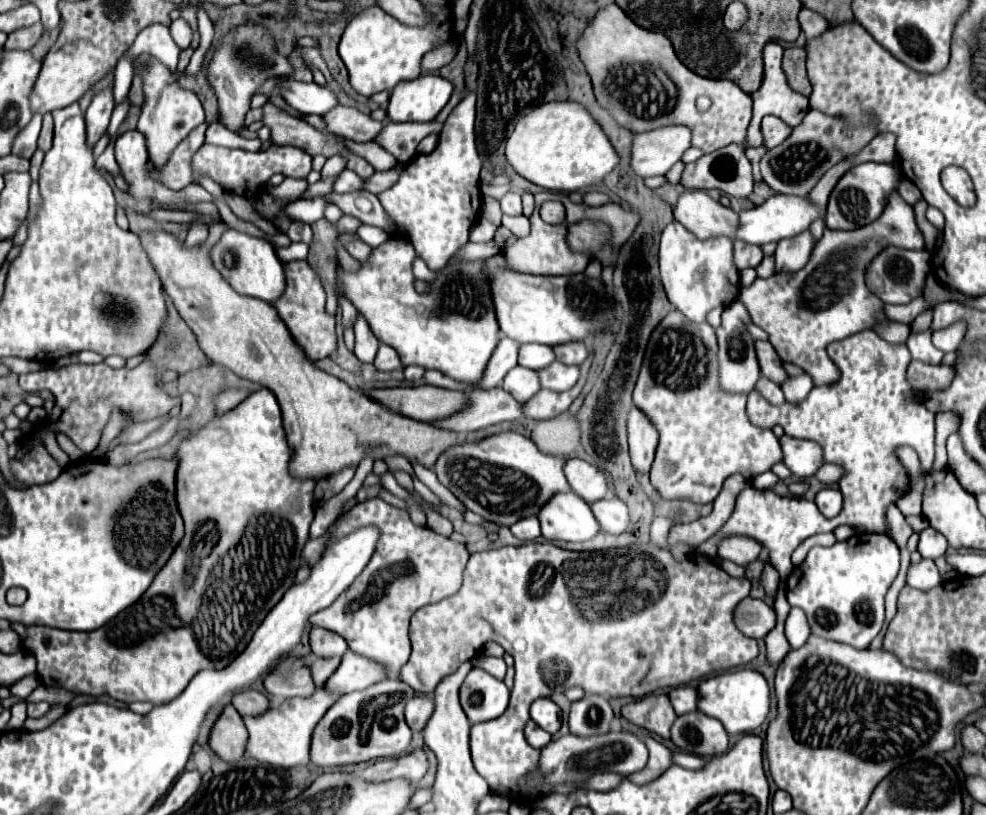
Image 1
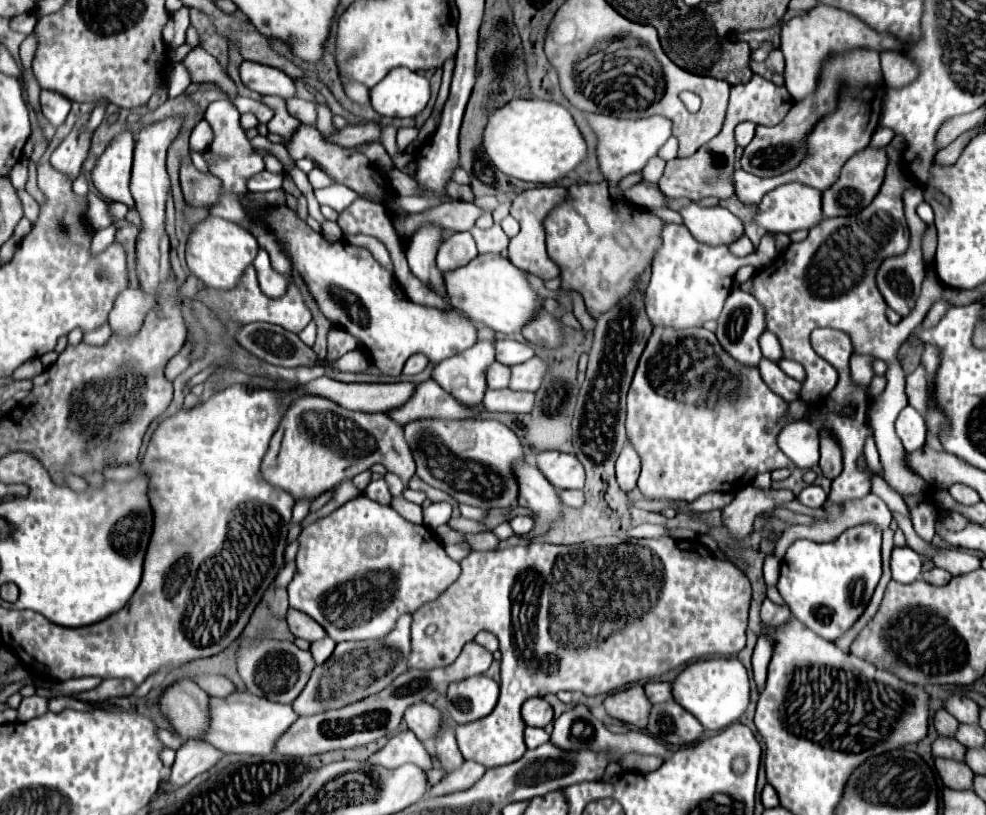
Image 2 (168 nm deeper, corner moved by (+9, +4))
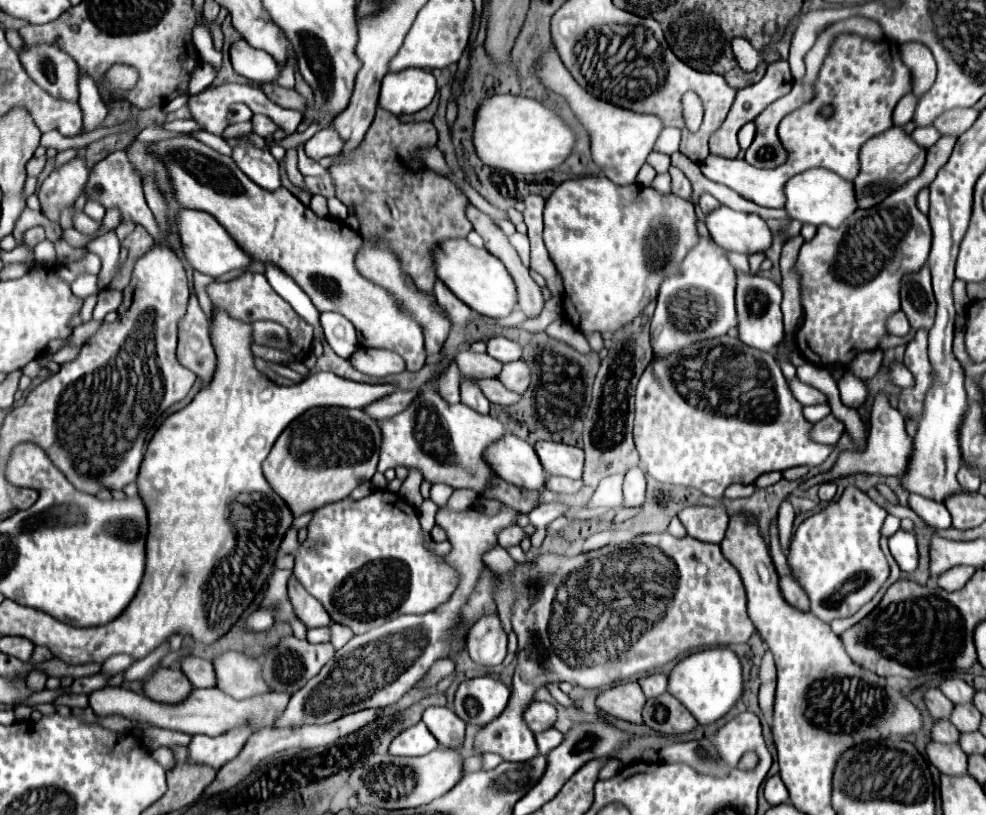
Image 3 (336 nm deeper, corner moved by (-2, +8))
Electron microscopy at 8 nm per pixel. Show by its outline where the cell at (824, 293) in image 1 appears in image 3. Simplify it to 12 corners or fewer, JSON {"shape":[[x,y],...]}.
{"shape":[[922,172],[802,244],[796,348],[848,368],[880,348],[902,272],[922,268]]}

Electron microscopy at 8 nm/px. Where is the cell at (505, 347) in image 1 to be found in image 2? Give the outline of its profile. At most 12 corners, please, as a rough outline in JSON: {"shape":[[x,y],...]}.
{"shape":[[493,342],[443,360],[433,380],[461,404],[481,404]]}

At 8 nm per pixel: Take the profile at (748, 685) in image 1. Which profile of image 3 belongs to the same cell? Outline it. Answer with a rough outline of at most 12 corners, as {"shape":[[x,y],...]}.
{"shape":[[710,648],[680,660],[668,692],[714,724],[744,694],[740,658]]}

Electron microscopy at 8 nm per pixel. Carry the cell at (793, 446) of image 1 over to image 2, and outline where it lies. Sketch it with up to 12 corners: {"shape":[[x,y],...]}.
{"shape":[[809,422],[785,426],[779,448],[799,468],[819,462],[819,436]]}

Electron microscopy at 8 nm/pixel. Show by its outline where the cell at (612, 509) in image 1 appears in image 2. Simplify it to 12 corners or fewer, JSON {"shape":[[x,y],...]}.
{"shape":[[559,490],[565,506],[583,506],[581,490]]}

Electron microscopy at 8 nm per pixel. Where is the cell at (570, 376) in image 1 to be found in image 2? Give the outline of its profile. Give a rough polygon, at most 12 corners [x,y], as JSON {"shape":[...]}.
{"shape":[[531,358],[511,368],[511,390],[535,392],[547,372]]}

